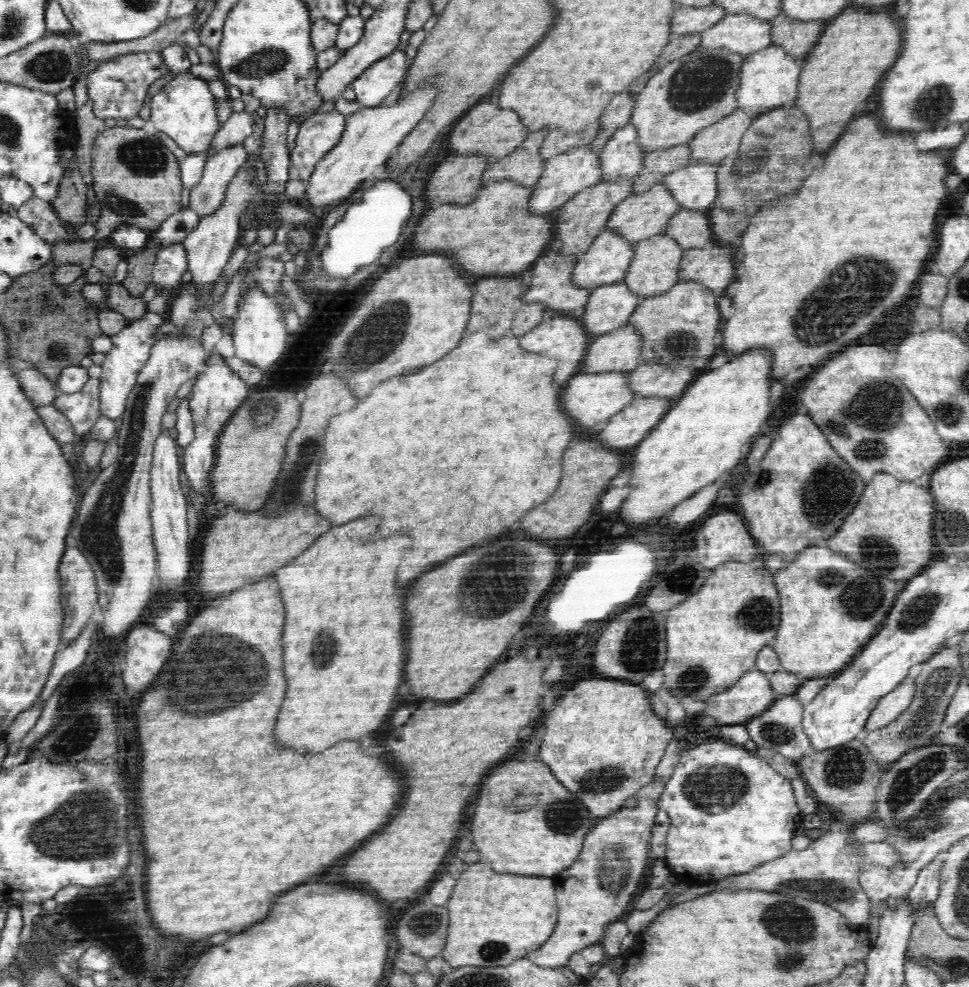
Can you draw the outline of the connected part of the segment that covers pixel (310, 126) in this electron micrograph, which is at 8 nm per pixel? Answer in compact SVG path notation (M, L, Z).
M335 108L313 114L300 125L296 146L290 153L291 164L298 170L300 180L308 181L318 161L341 139L344 127L345 116Z

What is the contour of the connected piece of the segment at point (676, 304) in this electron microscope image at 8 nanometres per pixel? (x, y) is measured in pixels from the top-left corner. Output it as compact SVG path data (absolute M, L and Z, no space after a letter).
M680 281L666 292L641 299L627 323L636 327L642 337L639 364L662 363L672 368L707 370L710 358L716 353L714 338L720 324L721 312L718 312L716 302L718 298L714 296L714 291L698 281Z

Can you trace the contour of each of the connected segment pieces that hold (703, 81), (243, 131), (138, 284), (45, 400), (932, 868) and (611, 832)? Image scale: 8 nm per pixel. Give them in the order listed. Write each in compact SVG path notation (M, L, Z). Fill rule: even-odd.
M699 46L666 64L637 94L630 124L636 126L645 154L690 142L697 132L737 109L736 92L744 56L728 49Z
M246 110L241 112L234 111L230 118L220 125L218 132L212 138L212 142L206 150L207 154L209 153L208 156L211 157L222 149L243 142L247 137L250 138L254 128L252 113Z
M152 244L150 247L144 248L142 252L126 258L127 262L130 263L130 274L122 284L132 296L141 296L142 298L142 293L152 282L151 274L156 256L164 247L164 245Z
M24 369L18 372L20 387L25 396L32 400L36 407L53 404L60 393L57 383L54 383L36 369Z
M932 860L918 872L917 881L907 895L914 912L935 905L939 896L942 864L943 862Z
M666 782L648 784L638 790L637 805L633 808L621 807L607 817L600 818L588 832L588 840L584 840L584 852L580 852L580 860L572 864L566 872L559 872L556 875L556 886L562 886L555 890L558 900L559 920L550 935L550 939L540 946L536 951L529 952L527 959L541 967L560 968L567 966L572 954L577 954L591 945L597 945L603 940L607 926L618 920L622 923L622 916L628 906L632 904L634 894L638 892L638 886L644 878L646 866L651 864L648 857L649 842L653 820L660 809L658 804Z

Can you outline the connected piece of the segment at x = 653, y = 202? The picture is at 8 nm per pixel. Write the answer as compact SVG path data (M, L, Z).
M662 182L652 185L652 188L637 193L631 194L612 212L608 218L604 230L620 232L620 235L624 235L630 243L635 244L638 241L647 239L654 236L656 233L662 233L666 229L666 224L671 220L672 216L681 210L678 201L672 196L672 192L668 191L667 184Z

